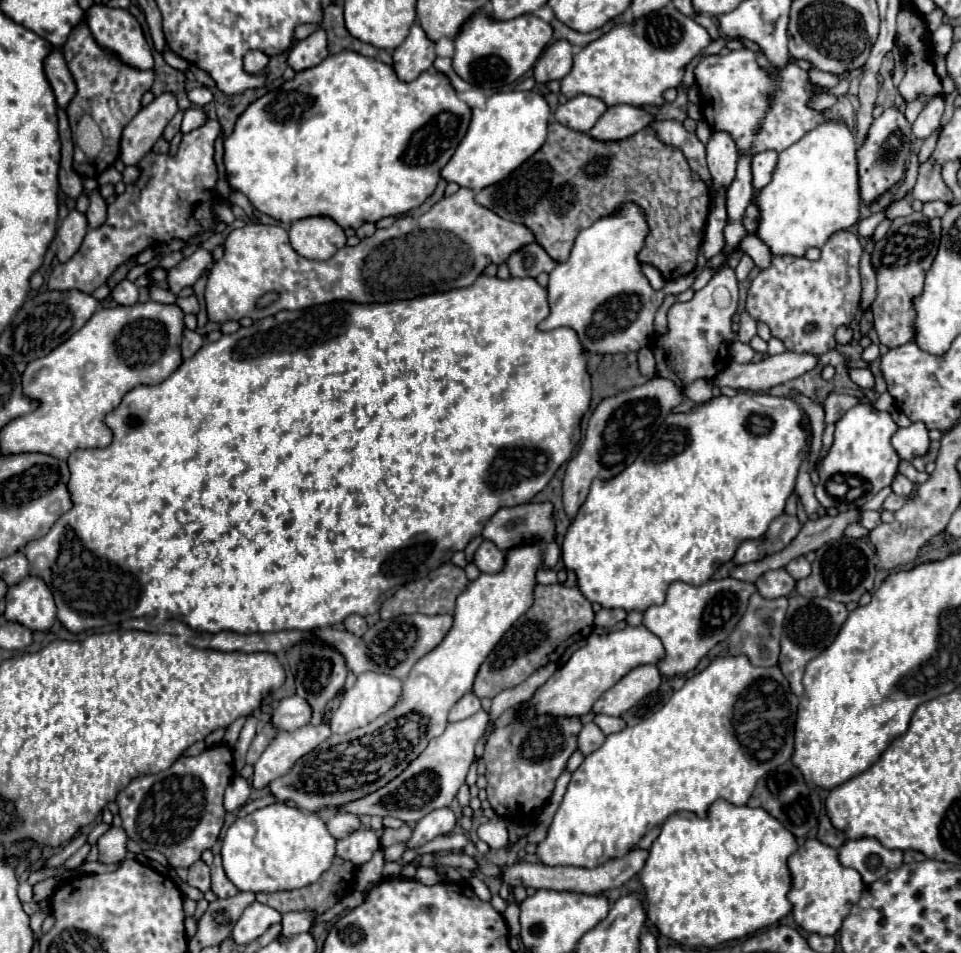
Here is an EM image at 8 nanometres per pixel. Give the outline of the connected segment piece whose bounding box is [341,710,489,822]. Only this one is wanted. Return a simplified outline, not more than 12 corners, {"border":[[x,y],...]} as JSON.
{"border":[[489,712],[447,724],[407,770],[341,810],[419,822],[449,806]]}

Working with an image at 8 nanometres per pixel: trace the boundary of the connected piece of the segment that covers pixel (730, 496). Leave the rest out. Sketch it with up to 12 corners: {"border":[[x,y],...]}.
{"border":[[791,398],[671,412],[563,540],[585,598],[647,610],[783,514]]}

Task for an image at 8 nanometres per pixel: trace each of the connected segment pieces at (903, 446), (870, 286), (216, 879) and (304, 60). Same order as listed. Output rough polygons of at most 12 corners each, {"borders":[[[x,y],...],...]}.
{"borders":[[[923,422],[899,428],[893,448],[903,460],[913,460],[929,450]],[[869,238],[861,256],[863,296],[867,310],[875,298],[875,270],[871,266],[873,240]],[[219,852],[211,864],[211,890],[217,898],[239,892],[221,866]],[[325,32],[295,42],[287,66],[295,72],[317,66],[327,54]]]}

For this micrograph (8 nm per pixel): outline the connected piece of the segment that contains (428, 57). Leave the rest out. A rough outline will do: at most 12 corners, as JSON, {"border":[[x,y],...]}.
{"border":[[415,22],[393,52],[403,82],[415,80],[435,60],[435,42]]}

